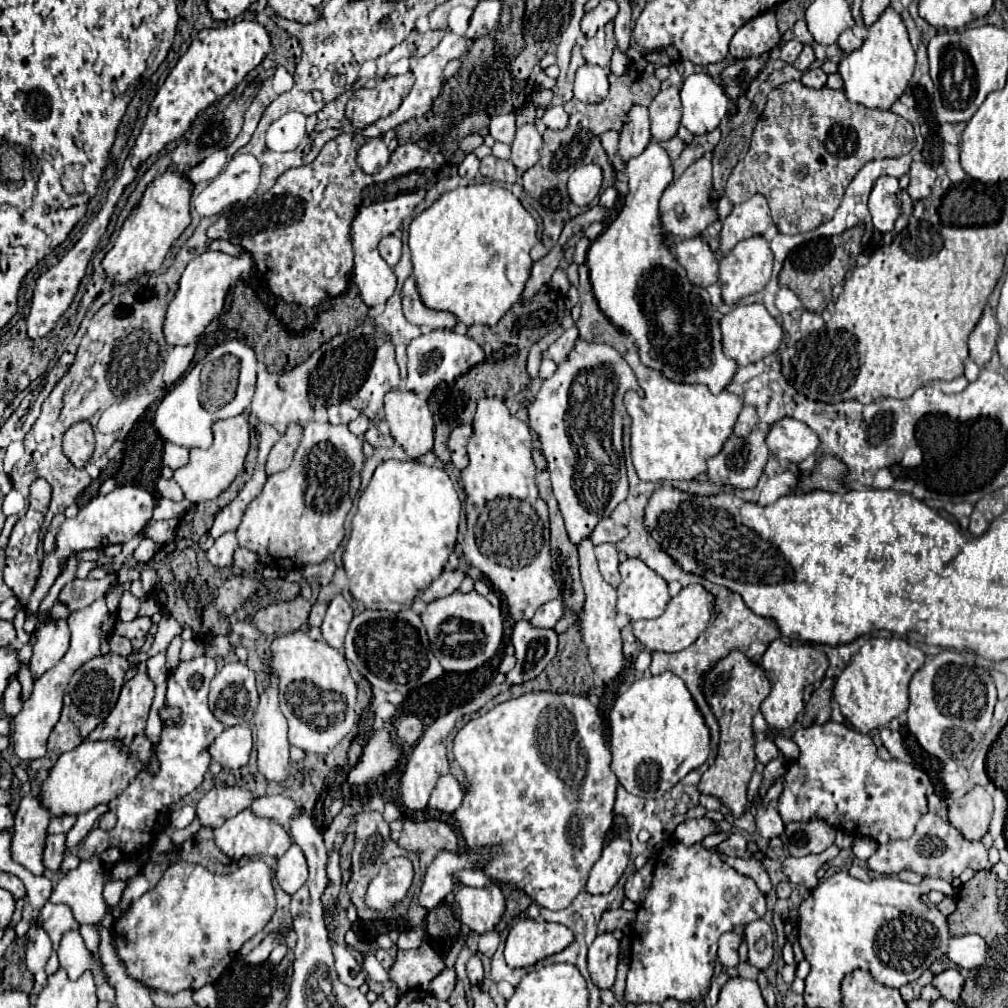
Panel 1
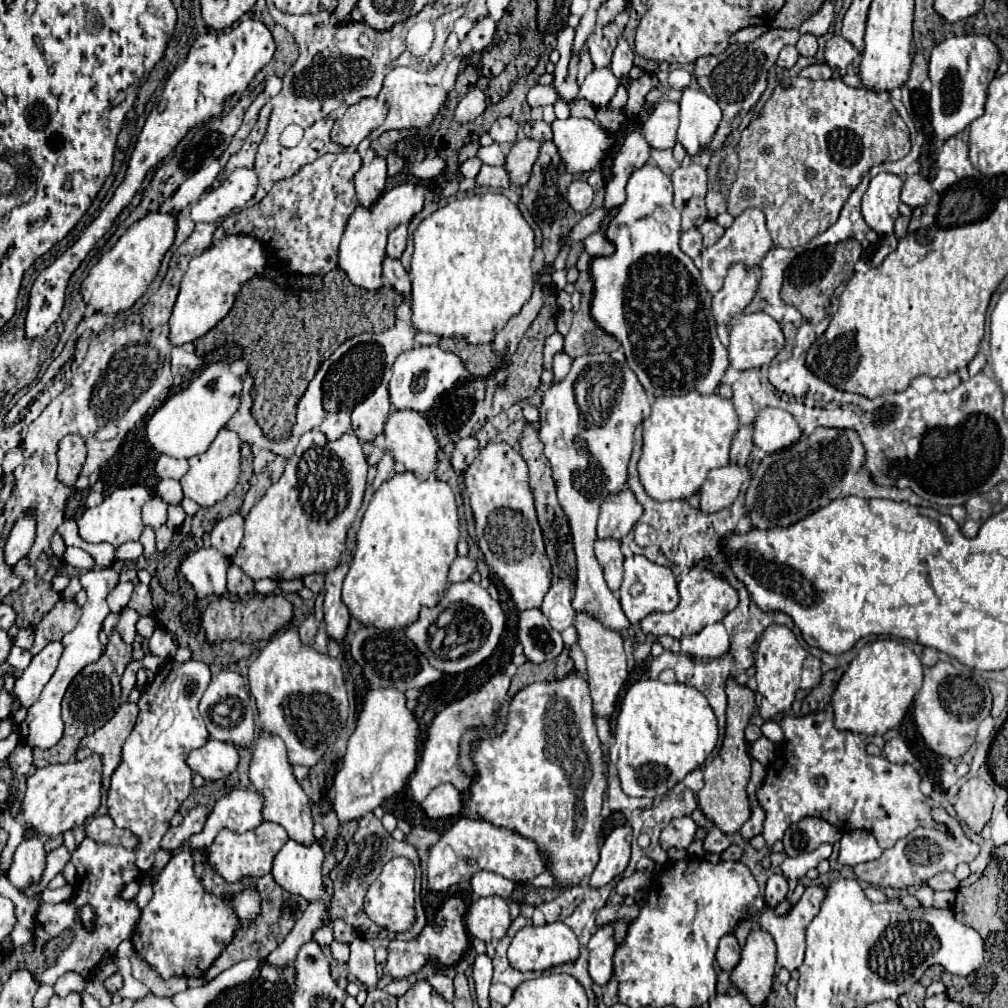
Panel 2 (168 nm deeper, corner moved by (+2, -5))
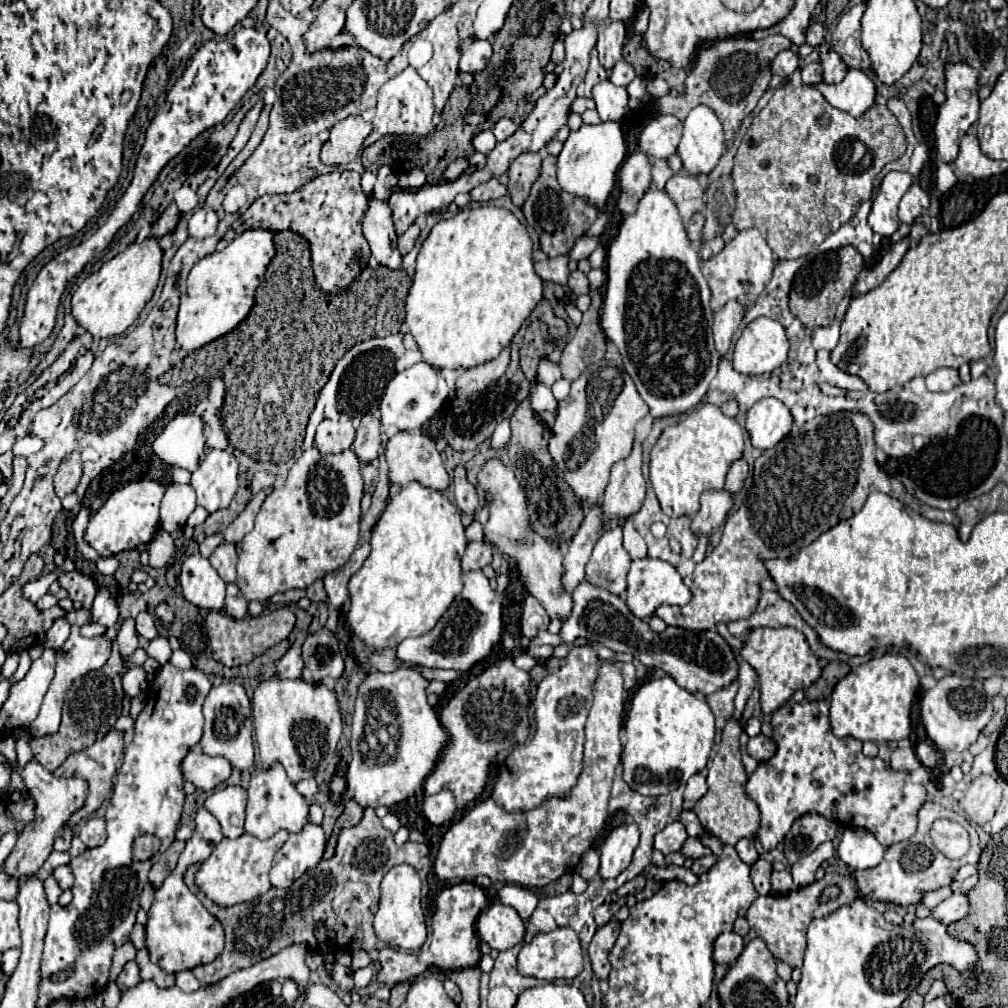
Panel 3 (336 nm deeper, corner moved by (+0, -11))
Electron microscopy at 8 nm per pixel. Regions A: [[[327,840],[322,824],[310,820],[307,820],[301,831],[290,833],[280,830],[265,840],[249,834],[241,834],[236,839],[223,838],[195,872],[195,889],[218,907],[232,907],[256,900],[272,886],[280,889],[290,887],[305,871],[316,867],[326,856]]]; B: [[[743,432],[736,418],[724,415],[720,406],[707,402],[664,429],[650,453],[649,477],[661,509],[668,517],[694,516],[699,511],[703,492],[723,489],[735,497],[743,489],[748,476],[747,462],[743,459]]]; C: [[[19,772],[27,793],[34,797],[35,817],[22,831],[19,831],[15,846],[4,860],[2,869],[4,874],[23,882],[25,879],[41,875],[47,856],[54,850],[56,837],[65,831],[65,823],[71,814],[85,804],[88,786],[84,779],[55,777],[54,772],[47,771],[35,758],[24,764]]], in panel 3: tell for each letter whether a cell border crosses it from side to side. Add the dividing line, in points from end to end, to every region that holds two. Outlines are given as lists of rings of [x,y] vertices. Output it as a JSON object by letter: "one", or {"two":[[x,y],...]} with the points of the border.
{"A":{"two":[[290,833],[271,861],[267,876],[272,885]]},"B":{"two":[[742,458],[739,458],[728,469],[723,488]]},"C":"one"}

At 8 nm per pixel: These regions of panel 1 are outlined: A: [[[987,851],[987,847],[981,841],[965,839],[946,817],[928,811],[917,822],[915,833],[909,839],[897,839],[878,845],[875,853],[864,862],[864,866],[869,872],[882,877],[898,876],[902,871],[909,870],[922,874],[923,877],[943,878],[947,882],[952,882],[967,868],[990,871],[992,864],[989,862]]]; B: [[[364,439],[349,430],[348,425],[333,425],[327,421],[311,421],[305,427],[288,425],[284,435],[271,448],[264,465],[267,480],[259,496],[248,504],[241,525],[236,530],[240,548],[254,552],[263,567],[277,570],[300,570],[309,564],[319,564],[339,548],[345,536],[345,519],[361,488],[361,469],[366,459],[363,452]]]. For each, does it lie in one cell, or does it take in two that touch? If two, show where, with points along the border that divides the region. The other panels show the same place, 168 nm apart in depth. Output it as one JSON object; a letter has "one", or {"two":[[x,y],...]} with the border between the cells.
{"A":"one","B":{"two":[[304,427],[290,463],[285,468],[268,477]]}}

